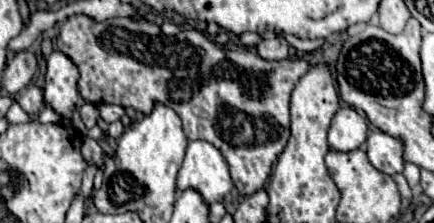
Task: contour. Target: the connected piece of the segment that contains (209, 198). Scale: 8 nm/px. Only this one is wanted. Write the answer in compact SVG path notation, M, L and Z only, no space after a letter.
M191 141L177 175L177 191L195 189L207 205L219 203L231 193L227 161L221 151L207 141Z

